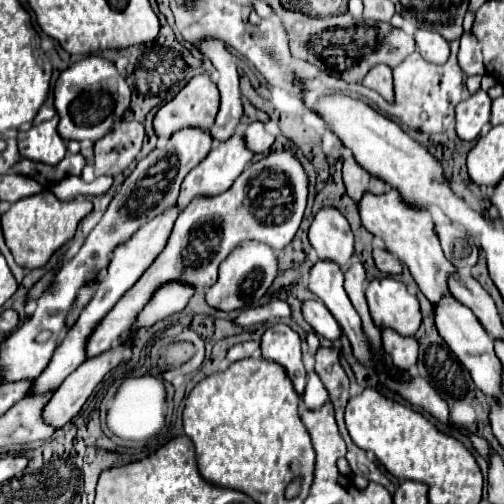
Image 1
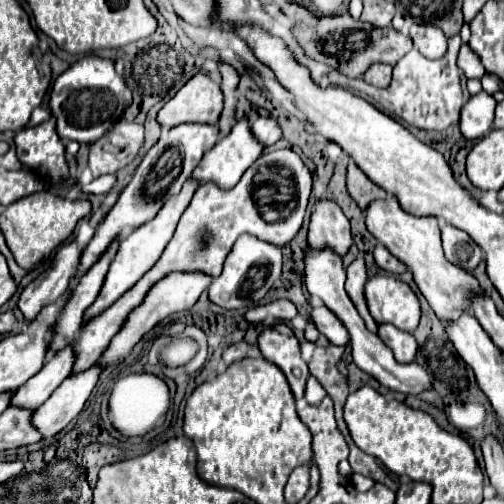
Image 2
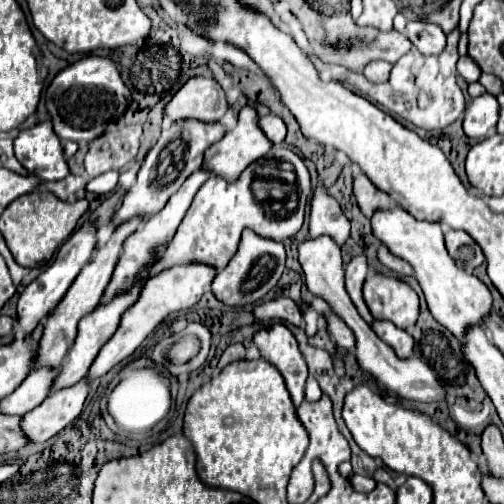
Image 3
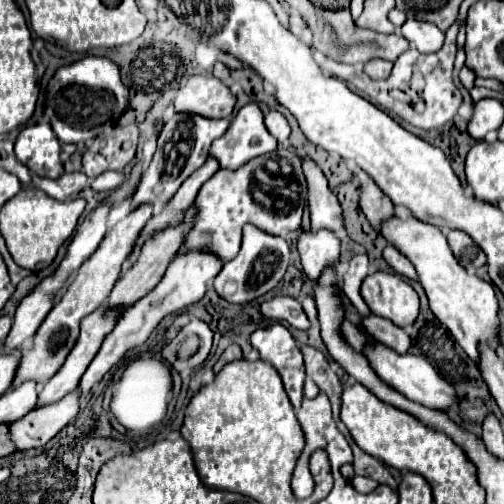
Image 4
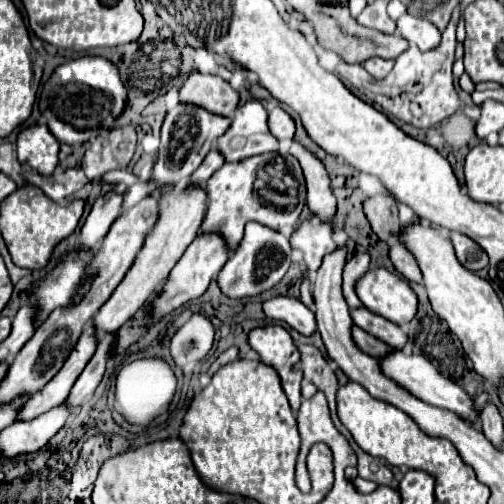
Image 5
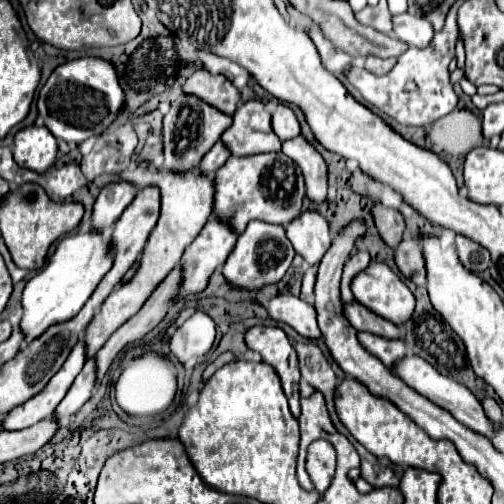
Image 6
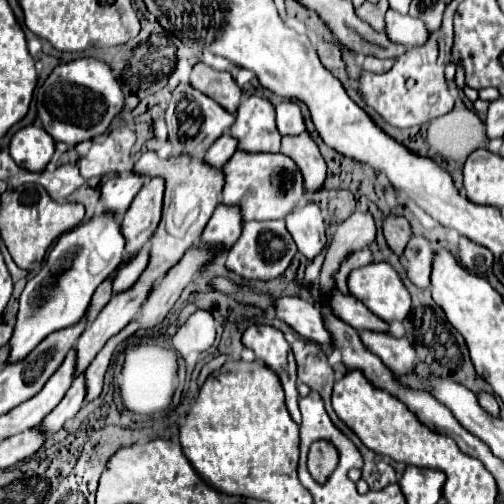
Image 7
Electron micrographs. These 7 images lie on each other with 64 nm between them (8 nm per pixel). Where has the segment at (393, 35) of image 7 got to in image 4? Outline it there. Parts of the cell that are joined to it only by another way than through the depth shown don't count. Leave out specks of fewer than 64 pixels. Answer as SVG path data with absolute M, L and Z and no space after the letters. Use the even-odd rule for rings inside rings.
M406 20L400 32L406 36L408 42L412 42L422 54L438 52L444 44L444 32L436 28L434 24L420 22L420 20Z

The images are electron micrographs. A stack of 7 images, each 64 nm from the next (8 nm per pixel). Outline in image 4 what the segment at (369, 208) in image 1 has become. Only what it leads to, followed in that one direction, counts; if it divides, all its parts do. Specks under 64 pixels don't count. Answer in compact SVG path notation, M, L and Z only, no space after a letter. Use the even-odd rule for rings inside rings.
M392 216L380 224L380 234L386 238L388 244L392 244L398 252L402 252L416 268L418 280L428 296L430 310L434 316L452 332L456 342L464 348L464 352L478 362L478 342L492 344L492 348L498 348L498 342L494 342L496 336L496 324L498 324L498 302L496 294L490 282L484 282L478 276L470 276L458 260L452 256L452 250L448 248L446 236L438 226L420 222L416 218L400 220L398 216Z

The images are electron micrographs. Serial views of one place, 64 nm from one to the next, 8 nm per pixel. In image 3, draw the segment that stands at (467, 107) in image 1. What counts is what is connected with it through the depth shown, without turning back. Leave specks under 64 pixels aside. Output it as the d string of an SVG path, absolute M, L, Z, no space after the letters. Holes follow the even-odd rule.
M482 94L472 100L472 104L466 108L464 116L464 132L468 138L482 140L486 138L486 132L496 126L498 120L498 108L500 104L492 94Z

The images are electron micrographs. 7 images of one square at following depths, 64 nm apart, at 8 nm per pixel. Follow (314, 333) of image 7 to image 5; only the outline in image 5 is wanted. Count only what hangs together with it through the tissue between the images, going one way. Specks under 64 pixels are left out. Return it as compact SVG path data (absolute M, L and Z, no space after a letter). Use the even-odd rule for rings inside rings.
M276 296L270 298L262 304L264 314L270 320L282 320L288 326L292 326L294 330L298 330L300 334L310 336L316 330L316 320L314 320L314 312L308 310L298 298L290 298L290 296Z

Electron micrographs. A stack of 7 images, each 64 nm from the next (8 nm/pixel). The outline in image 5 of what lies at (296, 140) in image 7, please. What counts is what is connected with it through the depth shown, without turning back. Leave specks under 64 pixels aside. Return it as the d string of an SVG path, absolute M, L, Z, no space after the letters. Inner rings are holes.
M294 142L288 152L300 162L300 166L304 170L310 212L318 220L322 220L322 222L332 226L334 216L336 216L336 196L332 194L330 178L328 178L328 174L324 170L322 162L298 142Z

